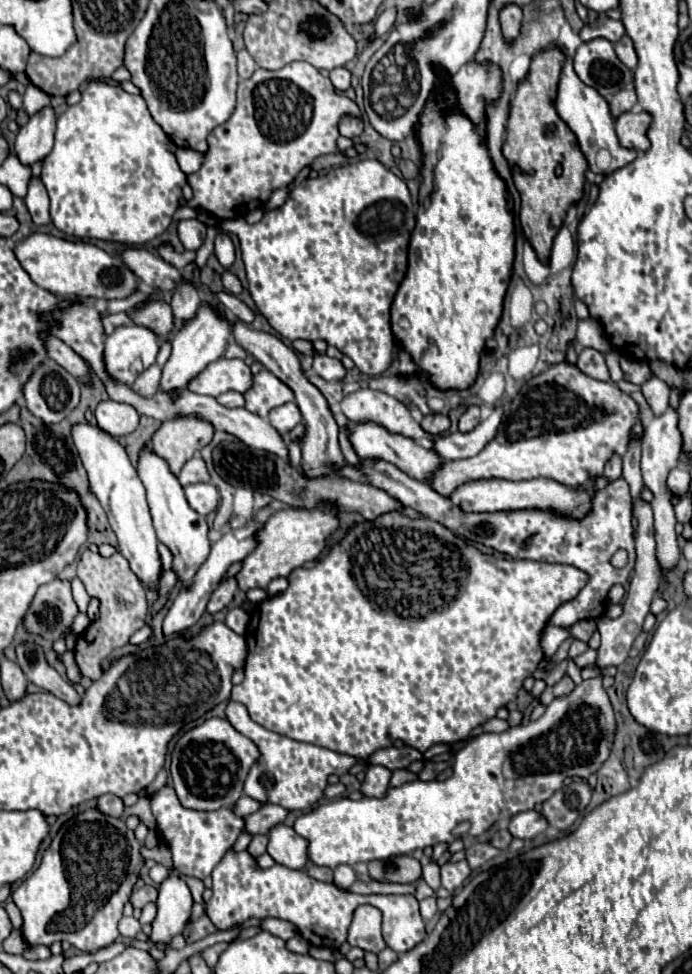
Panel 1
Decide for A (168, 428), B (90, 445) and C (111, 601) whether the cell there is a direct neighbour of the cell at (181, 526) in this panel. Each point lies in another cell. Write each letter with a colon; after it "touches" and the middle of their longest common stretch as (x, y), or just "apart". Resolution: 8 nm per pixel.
A: touches (164, 459)
B: touches (147, 504)
C: apart

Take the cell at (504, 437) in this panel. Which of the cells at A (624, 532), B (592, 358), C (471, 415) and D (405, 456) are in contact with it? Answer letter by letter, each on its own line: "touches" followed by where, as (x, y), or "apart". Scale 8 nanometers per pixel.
A: touches (436, 491)
B: touches (588, 374)
C: apart
D: touches (432, 471)

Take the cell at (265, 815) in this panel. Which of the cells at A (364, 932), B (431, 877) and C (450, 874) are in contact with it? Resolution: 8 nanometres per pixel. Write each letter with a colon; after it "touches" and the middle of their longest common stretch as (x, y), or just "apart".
A: apart
B: apart
C: apart

